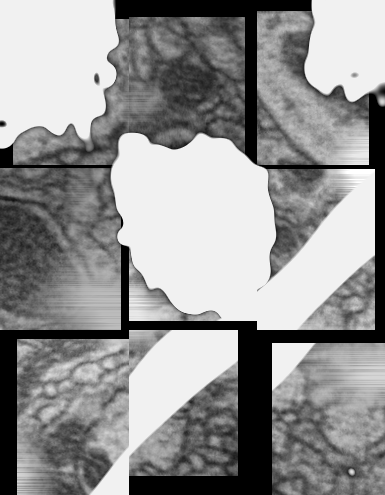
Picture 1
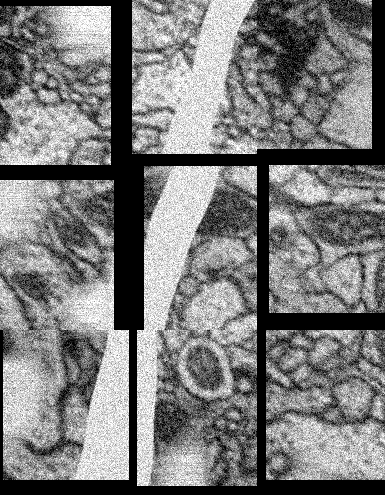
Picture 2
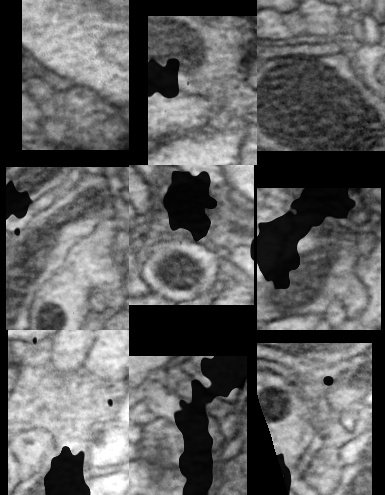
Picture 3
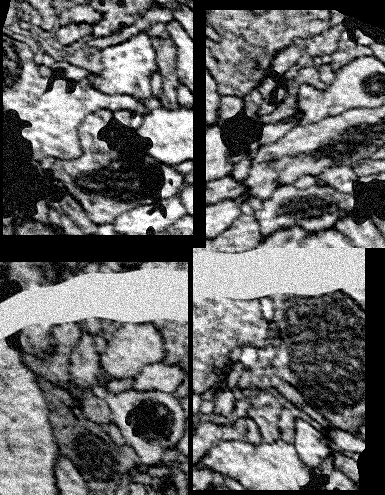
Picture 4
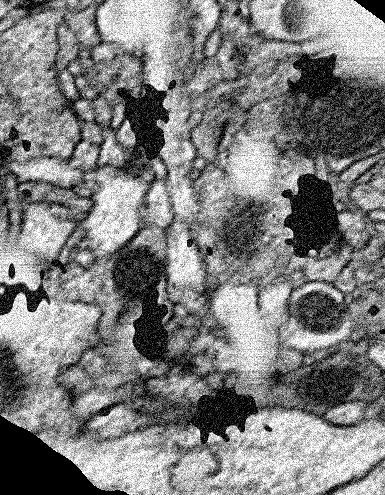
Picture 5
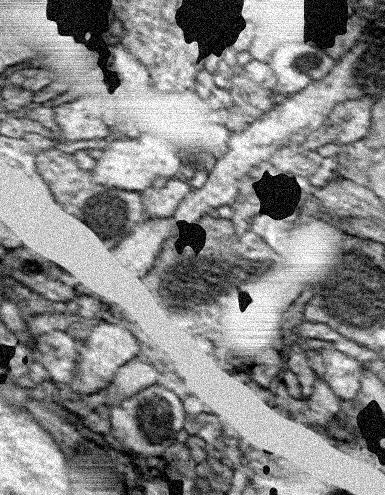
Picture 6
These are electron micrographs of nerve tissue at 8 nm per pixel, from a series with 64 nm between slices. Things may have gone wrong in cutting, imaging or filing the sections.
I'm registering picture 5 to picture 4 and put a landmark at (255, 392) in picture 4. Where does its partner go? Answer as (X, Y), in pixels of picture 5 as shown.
(349, 200)

